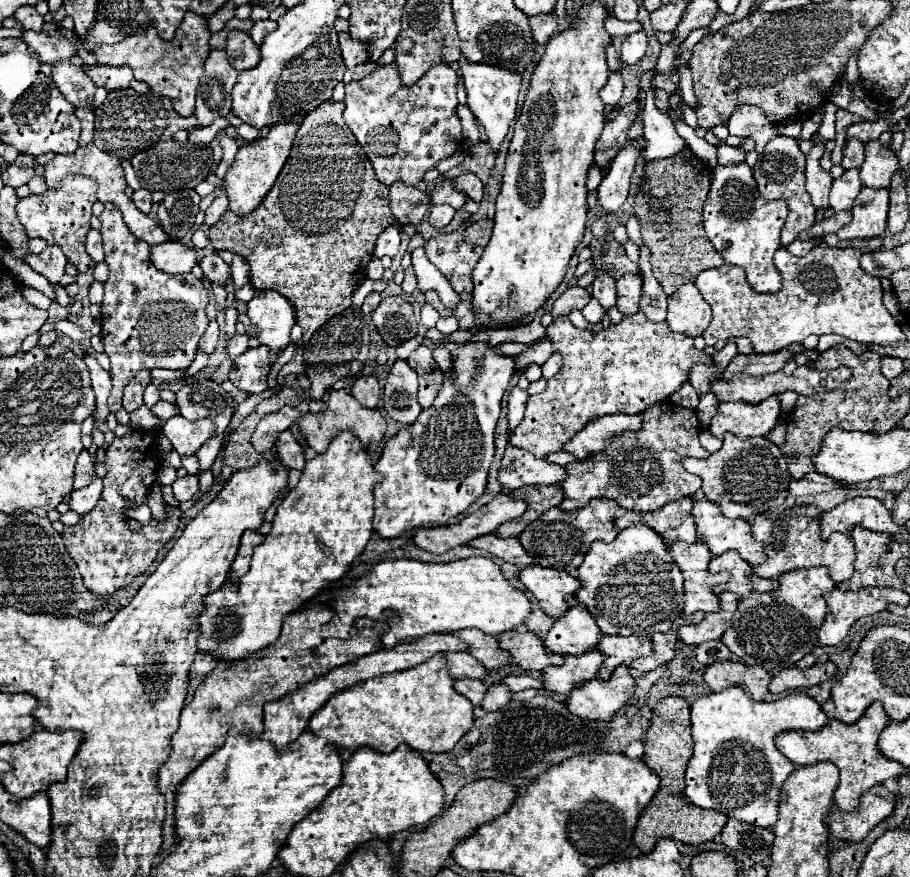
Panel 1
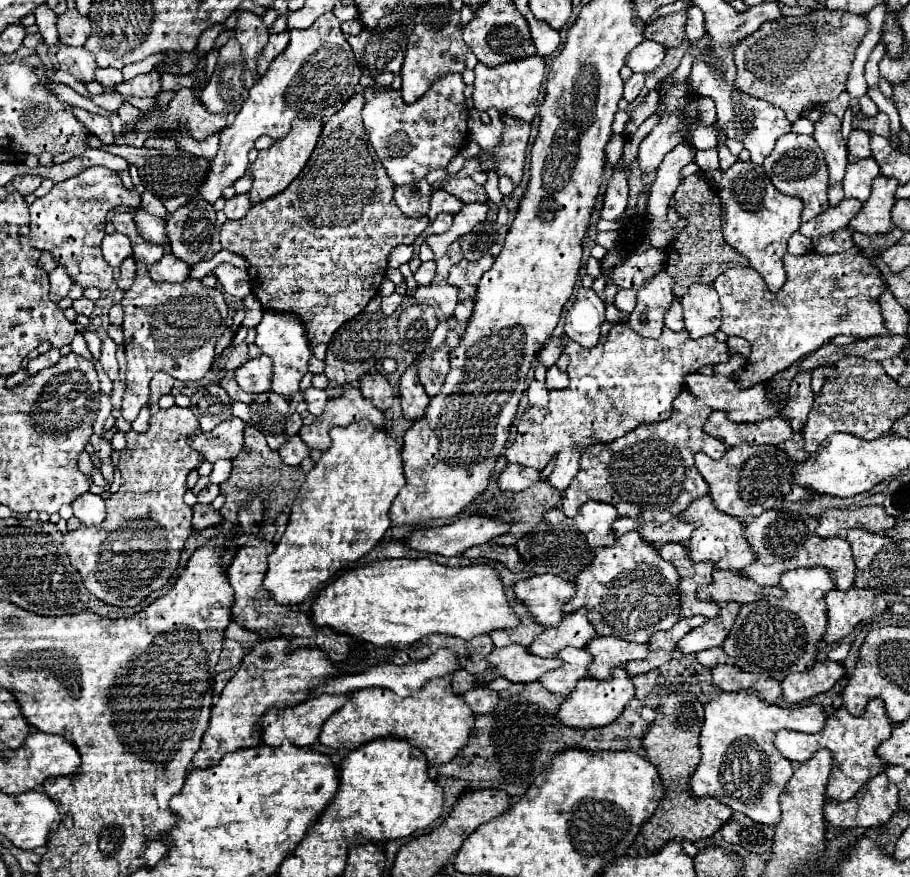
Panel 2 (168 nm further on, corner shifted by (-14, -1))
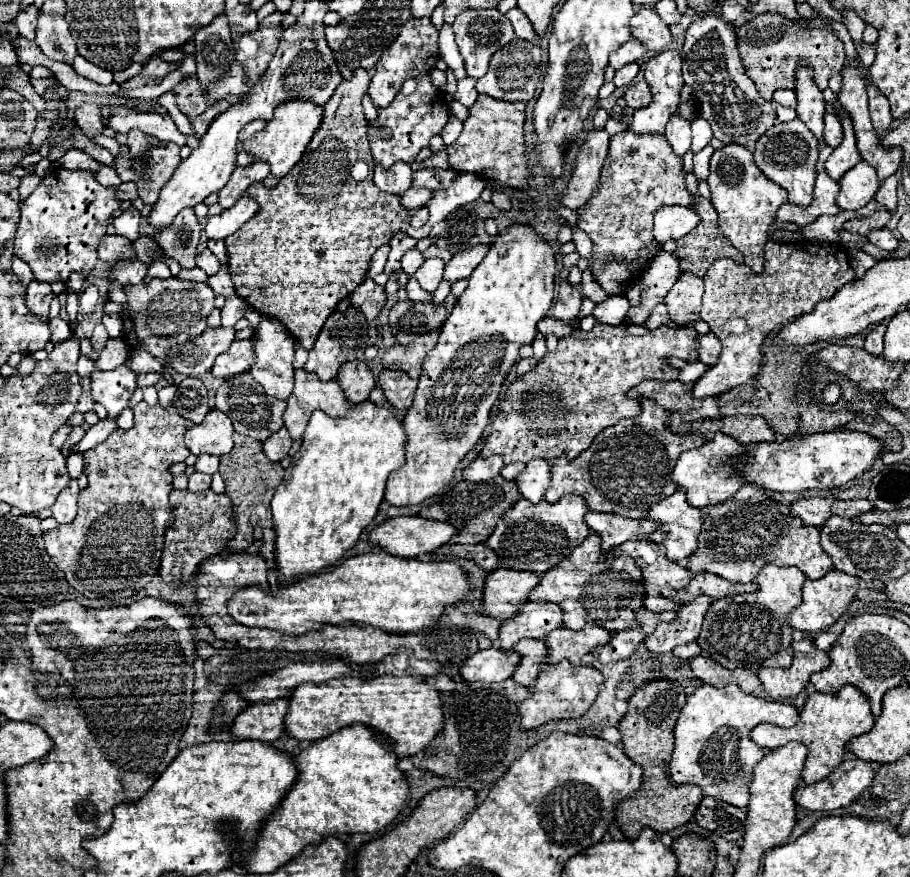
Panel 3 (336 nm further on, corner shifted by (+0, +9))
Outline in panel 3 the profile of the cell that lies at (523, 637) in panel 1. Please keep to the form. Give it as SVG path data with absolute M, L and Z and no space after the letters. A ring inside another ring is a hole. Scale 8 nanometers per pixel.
M485 648L469 656L461 668L465 682L503 682L513 676L521 656L517 652L505 652L501 648Z

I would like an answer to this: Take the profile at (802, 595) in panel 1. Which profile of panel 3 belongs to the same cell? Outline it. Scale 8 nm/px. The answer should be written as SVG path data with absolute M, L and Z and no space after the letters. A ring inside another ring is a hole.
M765 564L757 576L757 592L715 600L703 620L701 636L697 638L703 654L713 656L713 660L725 668L743 666L753 672L759 672L759 668L765 666L789 666L793 660L793 628L787 616L801 604L801 588L805 580L807 576L795 566L781 568Z

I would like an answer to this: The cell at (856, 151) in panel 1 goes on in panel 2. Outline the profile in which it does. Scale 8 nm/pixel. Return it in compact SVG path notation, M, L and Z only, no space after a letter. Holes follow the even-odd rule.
M851 130L849 138L847 138L847 154L849 154L849 162L869 158L871 156L869 134L863 130Z

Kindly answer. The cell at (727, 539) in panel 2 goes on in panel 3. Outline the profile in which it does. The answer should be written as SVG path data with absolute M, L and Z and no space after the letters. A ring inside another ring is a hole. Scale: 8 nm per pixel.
M677 490L675 494L653 506L649 518L661 522L661 526L649 536L649 540L663 544L671 560L685 562L697 552L703 514L701 510L687 504L683 490Z

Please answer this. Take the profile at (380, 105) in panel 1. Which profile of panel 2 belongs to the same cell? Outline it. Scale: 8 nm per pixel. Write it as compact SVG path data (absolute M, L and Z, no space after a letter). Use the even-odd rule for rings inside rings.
M447 74L435 80L435 84L413 104L405 104L397 90L373 92L371 88L365 88L365 132L393 184L409 184L425 178L429 170L445 168L449 160L465 146L467 106L463 88L465 84L461 74Z

